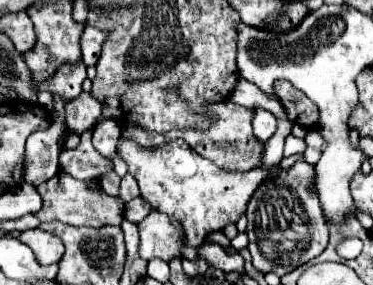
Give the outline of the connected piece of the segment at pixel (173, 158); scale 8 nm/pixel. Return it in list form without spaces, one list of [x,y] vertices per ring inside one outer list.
[[[119,140],[119,156],[127,162],[129,174],[139,182],[141,198],[147,200],[155,210],[169,214],[181,222],[187,230],[187,246],[197,248],[207,234],[223,230],[227,224],[237,224],[245,214],[249,198],[269,178],[277,178],[275,170],[253,168],[247,172],[223,170],[203,156],[191,152],[191,148],[181,142],[165,142],[161,148],[143,148],[133,140]]]

